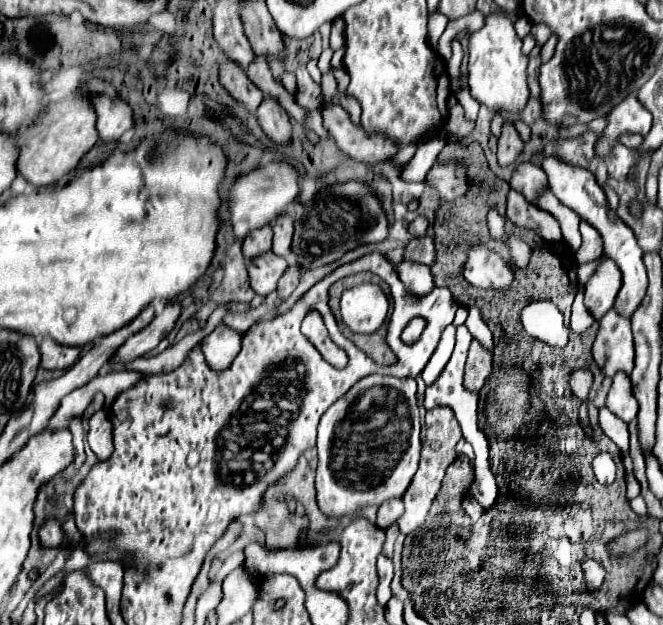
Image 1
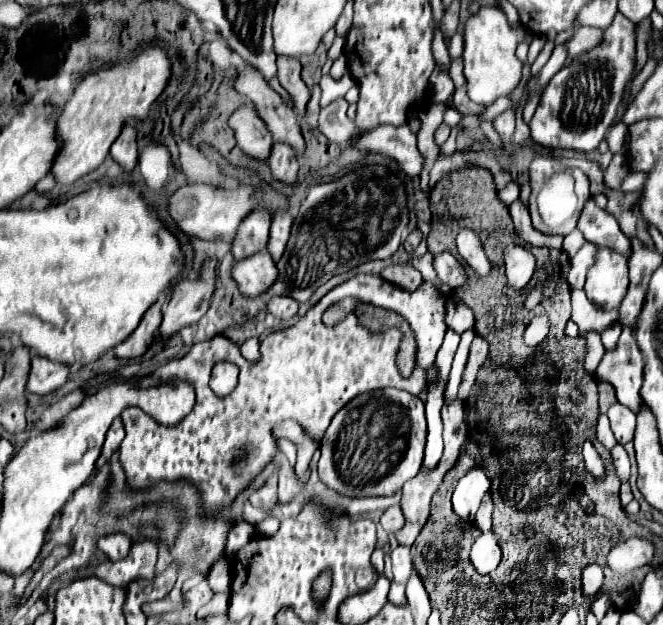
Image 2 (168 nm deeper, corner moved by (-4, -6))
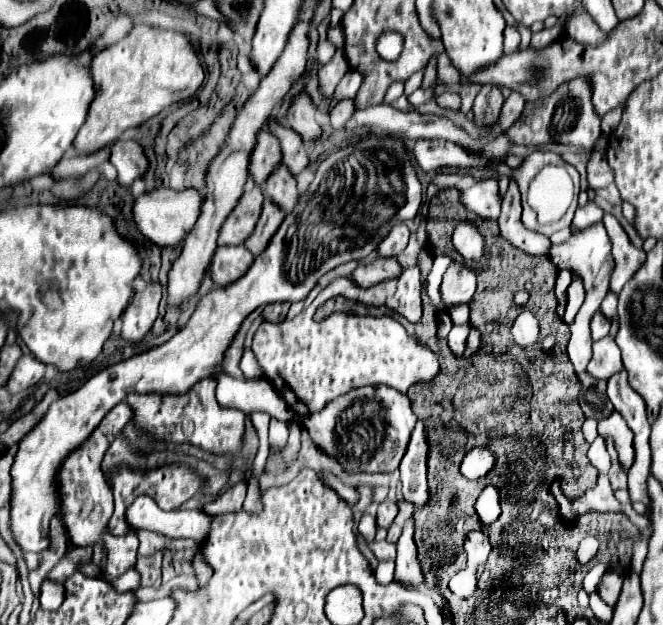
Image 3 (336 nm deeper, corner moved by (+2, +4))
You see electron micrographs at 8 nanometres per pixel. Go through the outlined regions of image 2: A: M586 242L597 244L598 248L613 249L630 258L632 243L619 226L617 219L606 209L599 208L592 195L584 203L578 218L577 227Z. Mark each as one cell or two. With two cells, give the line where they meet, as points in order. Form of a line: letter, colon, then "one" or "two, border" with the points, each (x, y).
A: one

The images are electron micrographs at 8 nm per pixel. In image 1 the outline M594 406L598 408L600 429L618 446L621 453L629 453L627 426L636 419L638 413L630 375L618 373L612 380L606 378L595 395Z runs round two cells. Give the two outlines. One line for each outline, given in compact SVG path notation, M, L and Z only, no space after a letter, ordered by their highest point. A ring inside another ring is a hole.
M618 373L612 378L608 393L606 393L605 407L627 425L636 419L638 402L632 392L630 375Z
M606 378L594 398L594 406L598 408L599 413L598 425L604 434L618 446L621 453L629 453L628 425L605 407L606 393L608 393L610 385L611 380Z

